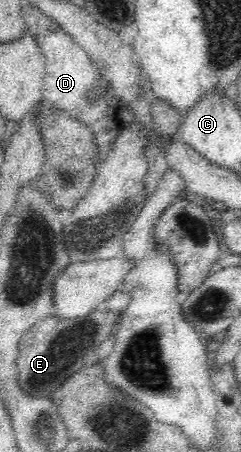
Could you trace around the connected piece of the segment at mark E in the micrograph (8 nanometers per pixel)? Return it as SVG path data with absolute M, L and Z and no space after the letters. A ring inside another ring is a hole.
M99 308L84 318L61 320L51 316L34 324L22 336L16 360L20 388L36 398L51 398L51 392L56 387L95 359L98 346L114 334L114 328L118 324L117 319L111 313Z

